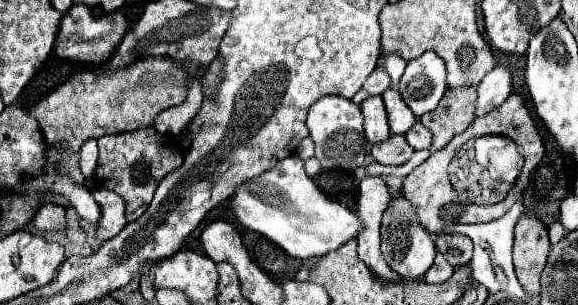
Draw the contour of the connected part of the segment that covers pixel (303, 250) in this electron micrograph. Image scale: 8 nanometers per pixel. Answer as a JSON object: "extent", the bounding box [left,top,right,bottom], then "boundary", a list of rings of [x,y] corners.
{"extent":[229,156,361,258],"boundary":[[[287,156],[277,166],[239,184],[229,198],[229,210],[241,226],[259,232],[295,258],[323,256],[361,232],[361,220],[347,206],[329,200],[305,174],[299,156]]]}

